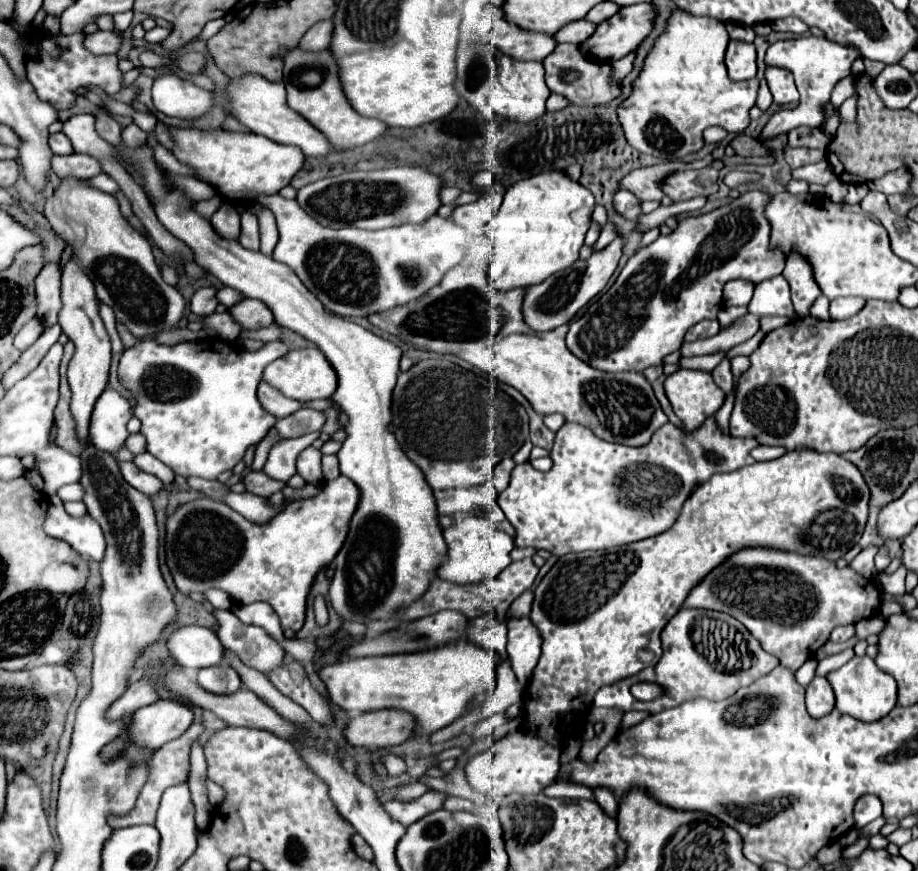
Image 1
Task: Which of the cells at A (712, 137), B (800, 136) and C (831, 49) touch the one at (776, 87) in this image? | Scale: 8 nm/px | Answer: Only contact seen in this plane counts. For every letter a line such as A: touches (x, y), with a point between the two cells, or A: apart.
A: apart
B: apart
C: touches (793, 80)

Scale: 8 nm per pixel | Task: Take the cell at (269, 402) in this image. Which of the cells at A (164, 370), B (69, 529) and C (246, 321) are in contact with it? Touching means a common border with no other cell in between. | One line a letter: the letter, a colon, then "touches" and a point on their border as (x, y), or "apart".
A: touches (261, 403)
B: apart
C: apart

